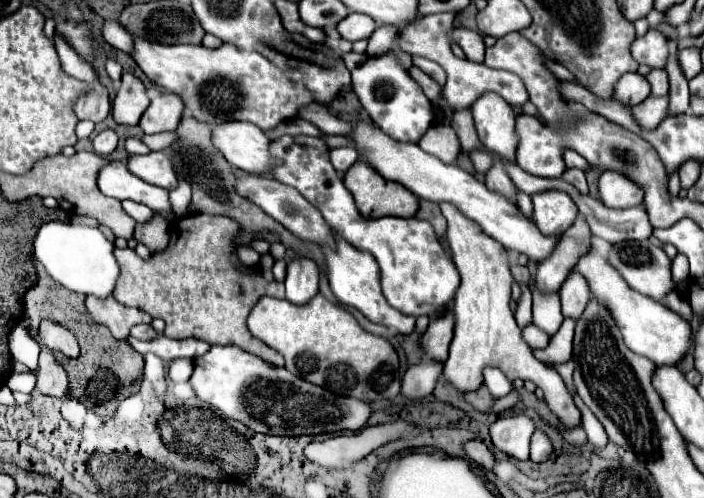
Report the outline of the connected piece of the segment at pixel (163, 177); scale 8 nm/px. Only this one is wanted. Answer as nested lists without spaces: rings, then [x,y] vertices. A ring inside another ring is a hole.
[[[149,153],[149,155],[131,155],[127,169],[141,177],[143,181],[163,187],[163,189],[175,189],[177,177],[173,171],[171,161],[163,153]]]

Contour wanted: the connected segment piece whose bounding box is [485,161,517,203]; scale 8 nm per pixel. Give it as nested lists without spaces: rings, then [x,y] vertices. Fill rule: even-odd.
[[[495,161],[495,165],[485,175],[485,185],[487,185],[487,189],[493,189],[495,193],[517,203],[517,189],[515,189],[513,181],[507,177],[507,173],[499,161]]]

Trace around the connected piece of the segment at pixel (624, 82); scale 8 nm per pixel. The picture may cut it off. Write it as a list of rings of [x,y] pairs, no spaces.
[[[625,73],[617,83],[615,83],[615,93],[613,99],[615,101],[623,101],[623,105],[639,105],[641,101],[645,101],[649,95],[649,83],[645,77],[637,75],[637,73]]]

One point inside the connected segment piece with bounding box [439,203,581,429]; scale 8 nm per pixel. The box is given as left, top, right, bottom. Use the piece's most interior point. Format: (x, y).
(485, 334)

